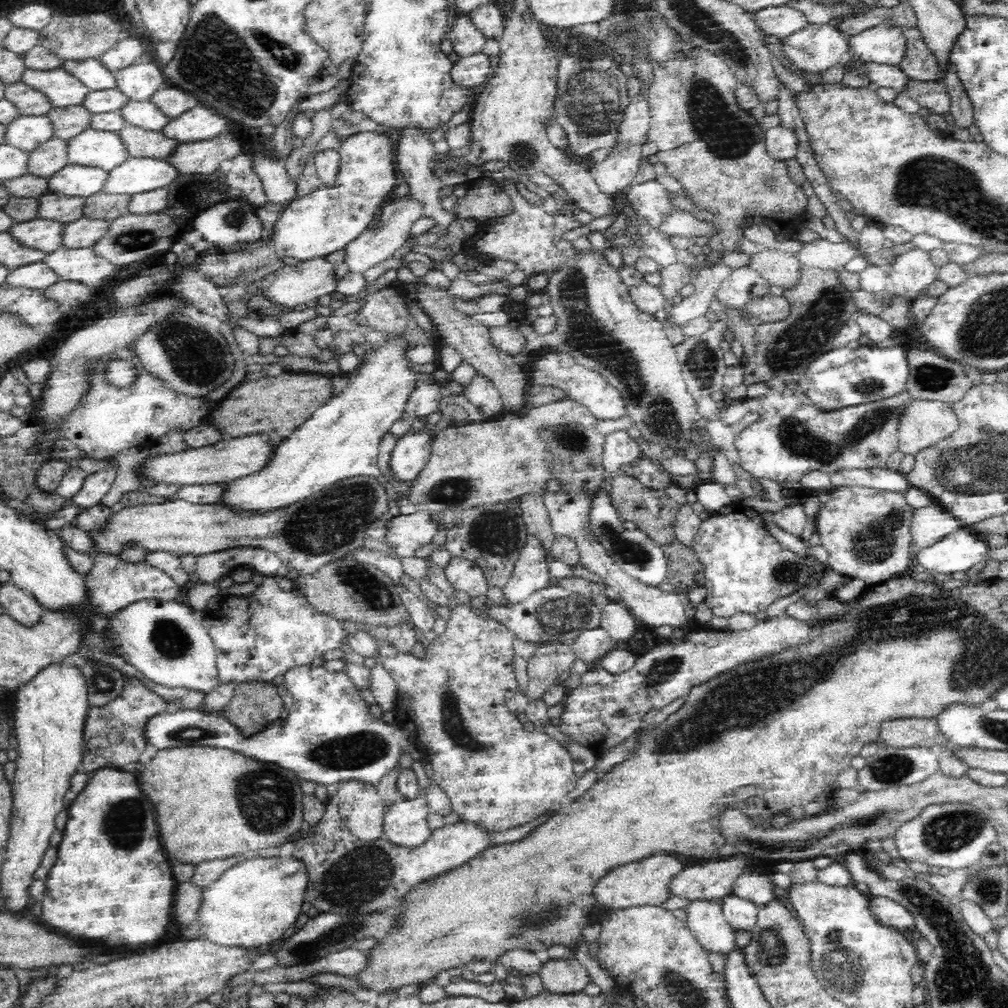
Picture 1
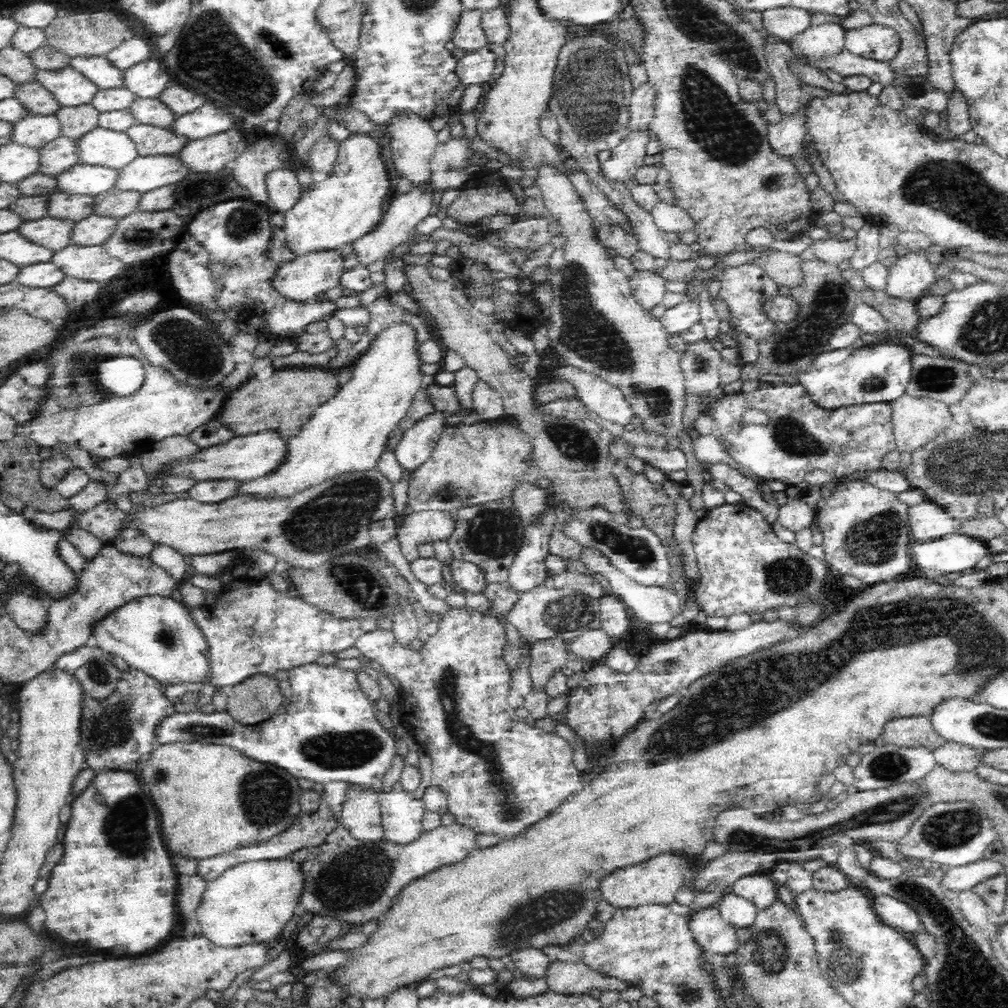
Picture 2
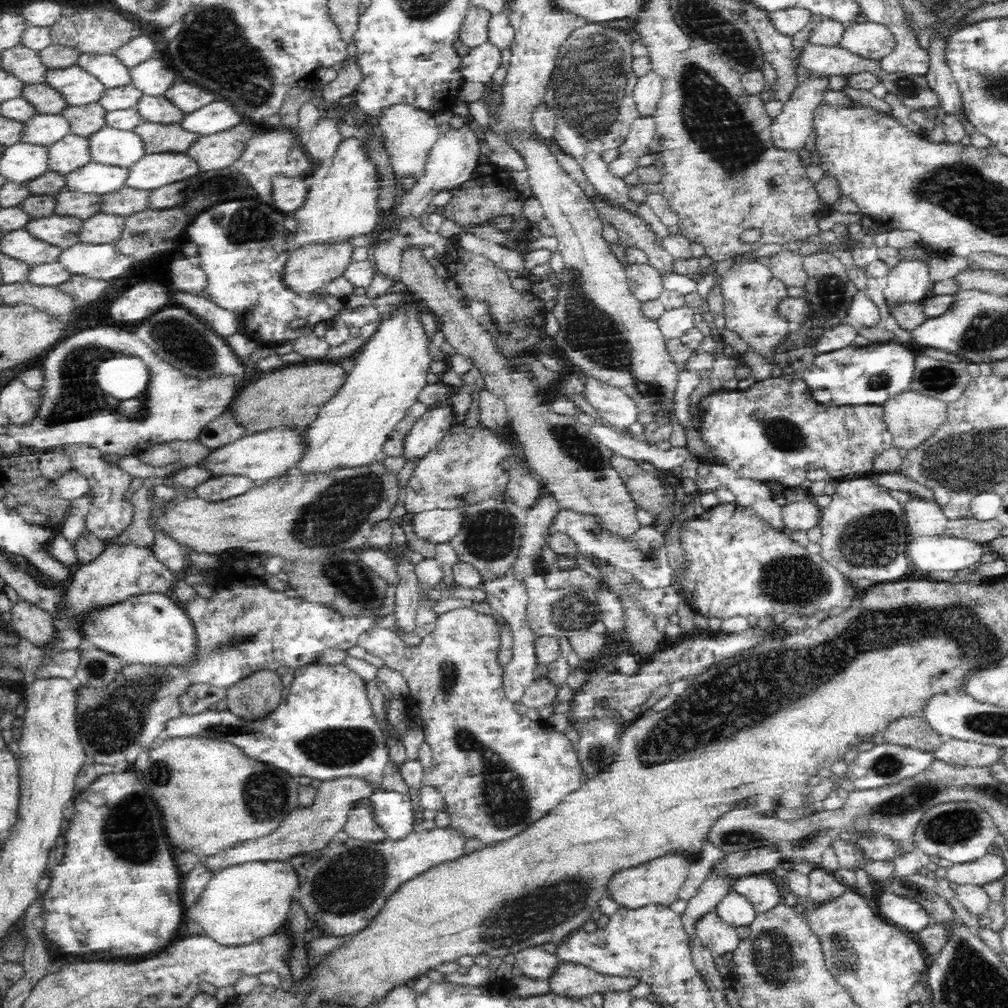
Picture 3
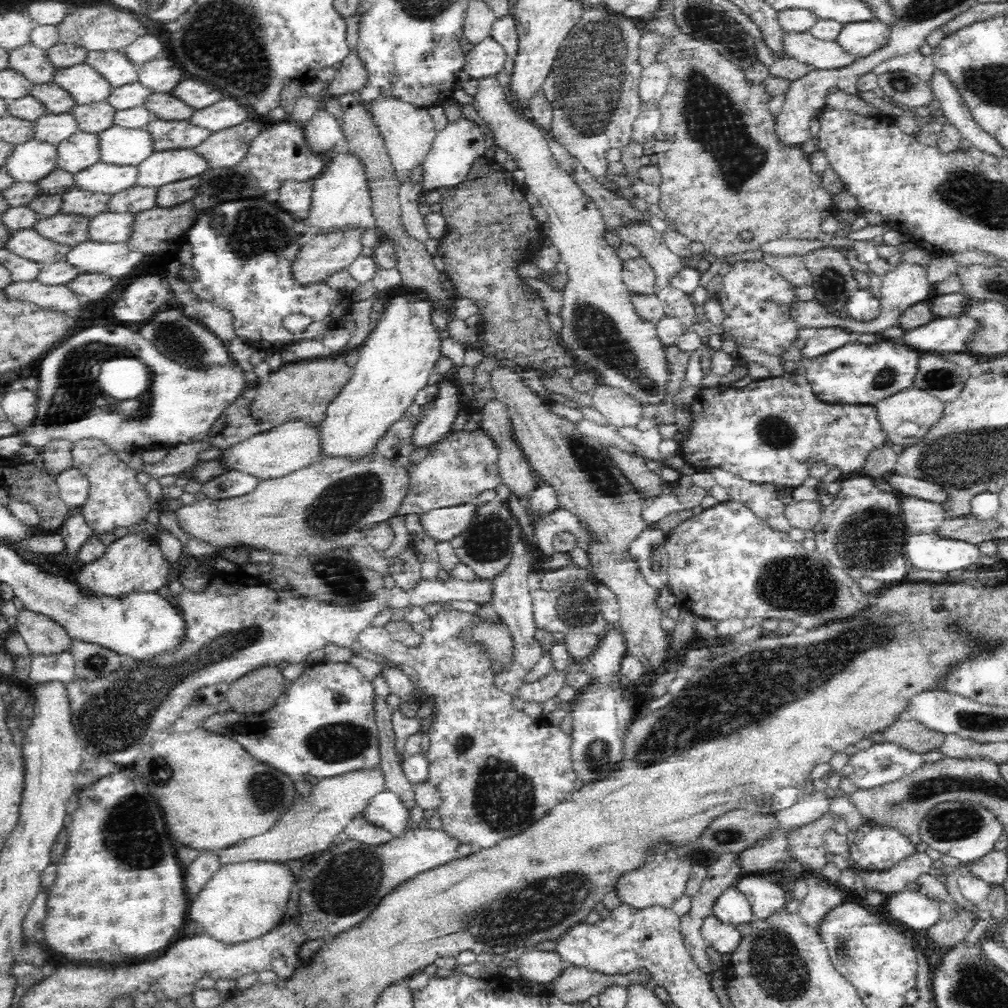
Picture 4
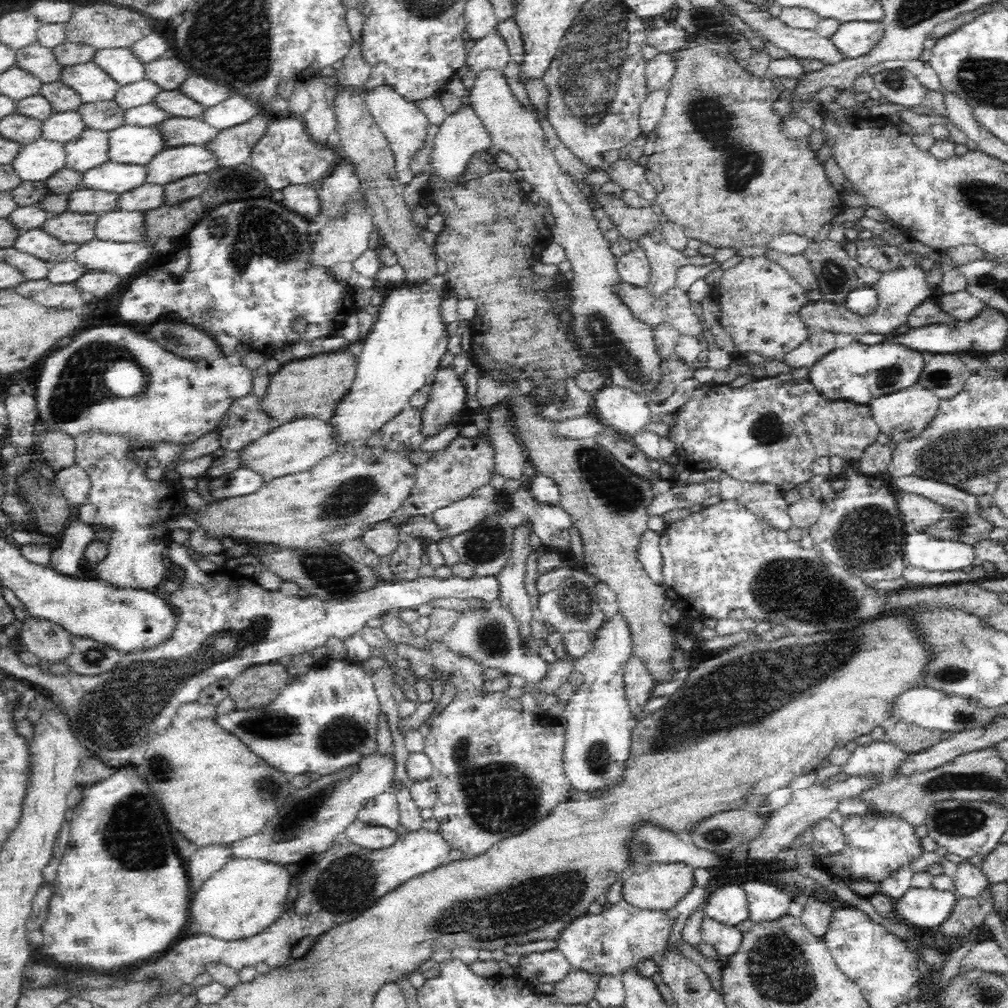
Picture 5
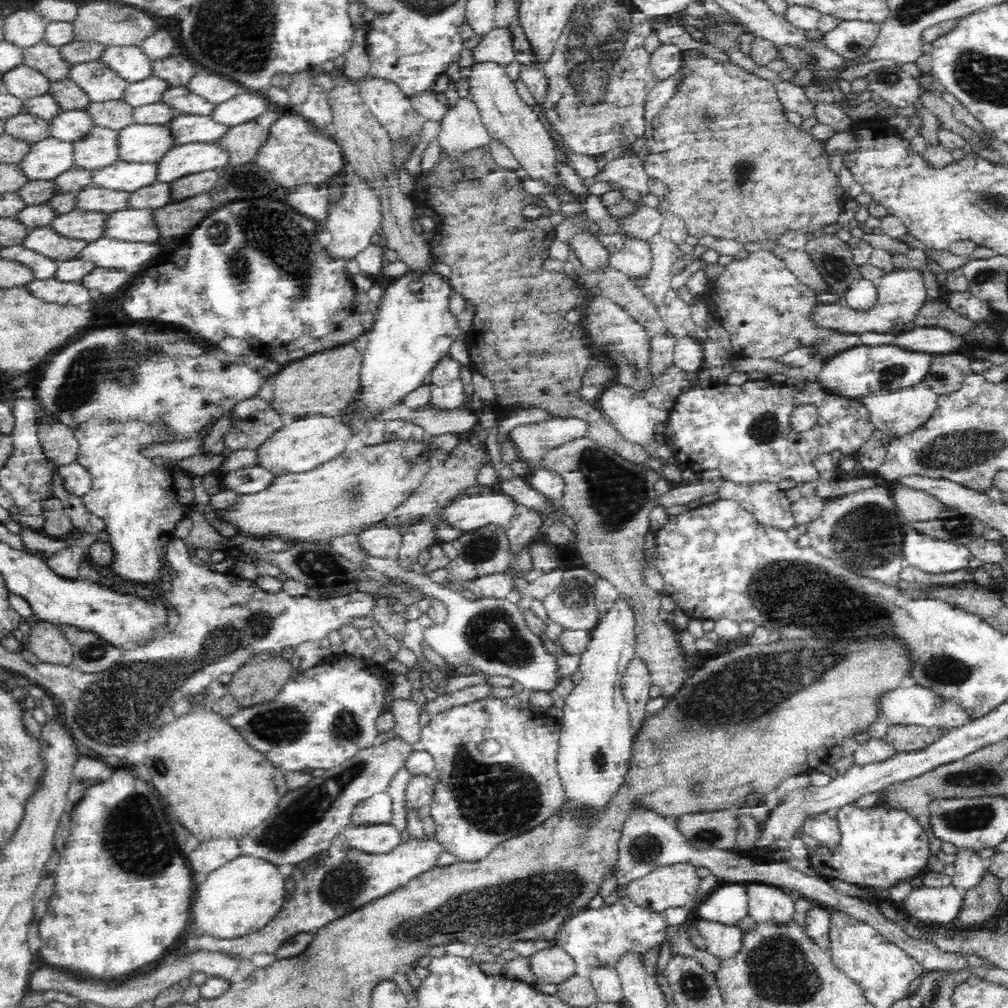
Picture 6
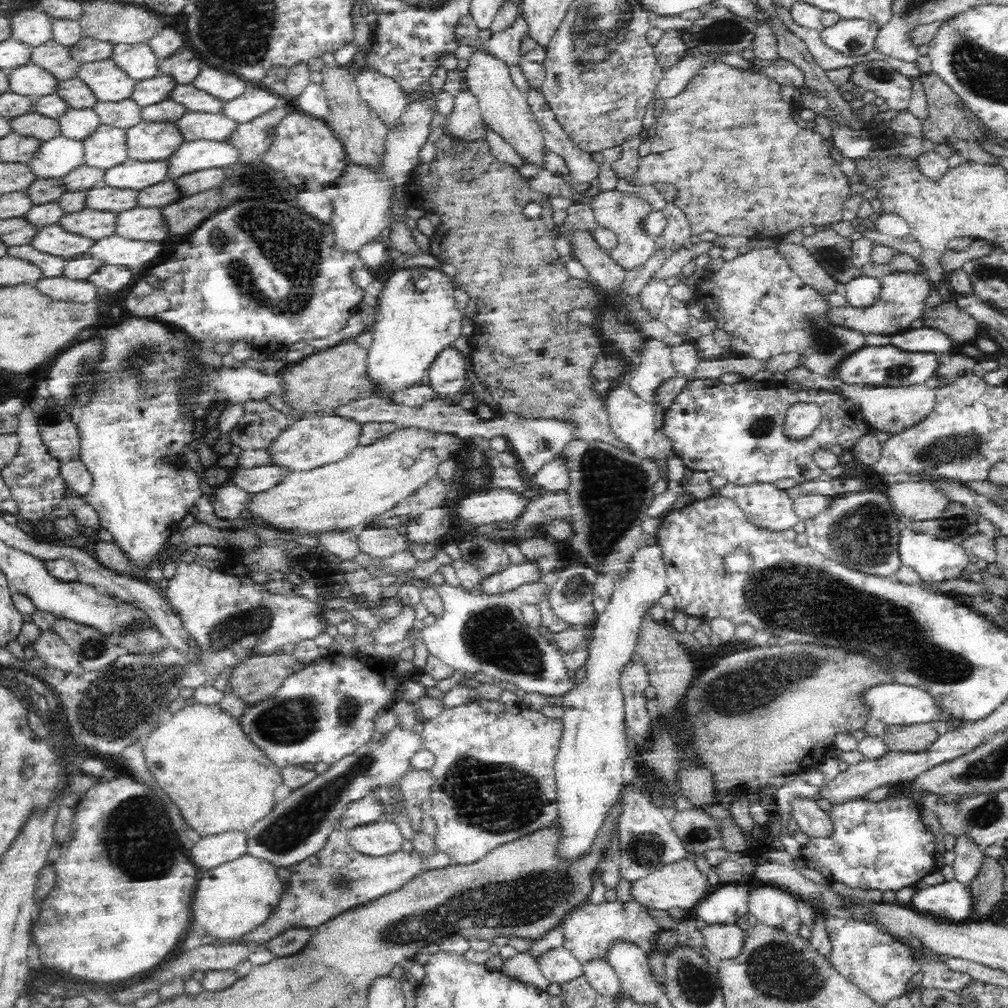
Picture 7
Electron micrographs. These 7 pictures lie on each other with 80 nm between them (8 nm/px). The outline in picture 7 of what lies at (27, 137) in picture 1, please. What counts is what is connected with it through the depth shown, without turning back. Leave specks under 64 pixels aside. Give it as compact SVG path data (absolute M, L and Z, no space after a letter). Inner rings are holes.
M93 108L70 109L64 116L60 116L58 121L60 121L60 133L64 137L79 141L92 136L102 124L100 115Z

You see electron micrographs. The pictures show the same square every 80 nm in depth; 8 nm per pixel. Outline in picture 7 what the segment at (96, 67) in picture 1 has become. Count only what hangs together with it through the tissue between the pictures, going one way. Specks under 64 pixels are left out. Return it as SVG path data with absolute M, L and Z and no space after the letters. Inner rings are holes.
M116 44L110 58L137 81L162 74L160 59L148 44Z

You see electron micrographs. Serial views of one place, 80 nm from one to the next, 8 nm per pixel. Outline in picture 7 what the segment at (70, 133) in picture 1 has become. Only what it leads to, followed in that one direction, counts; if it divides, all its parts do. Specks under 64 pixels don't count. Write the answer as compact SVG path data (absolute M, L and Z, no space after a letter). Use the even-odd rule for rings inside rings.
M124 99L120 102L102 102L94 104L93 109L100 115L102 124L130 129L142 121L142 108L134 99Z

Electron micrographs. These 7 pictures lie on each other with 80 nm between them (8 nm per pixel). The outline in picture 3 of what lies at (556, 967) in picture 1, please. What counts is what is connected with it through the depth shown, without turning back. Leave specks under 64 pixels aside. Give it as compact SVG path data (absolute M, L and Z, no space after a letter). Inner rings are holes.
M560 964L549 979L550 993L570 999L582 1000L593 994L629 991L641 983L641 978L630 976L606 976L583 965Z

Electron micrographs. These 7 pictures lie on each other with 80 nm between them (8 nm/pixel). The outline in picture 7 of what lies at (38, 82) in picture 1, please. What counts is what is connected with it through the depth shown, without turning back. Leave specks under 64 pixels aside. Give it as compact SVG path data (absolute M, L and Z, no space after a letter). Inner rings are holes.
M112 58L84 63L77 78L90 86L94 96L102 102L132 99L132 92L138 84L138 81L126 73Z

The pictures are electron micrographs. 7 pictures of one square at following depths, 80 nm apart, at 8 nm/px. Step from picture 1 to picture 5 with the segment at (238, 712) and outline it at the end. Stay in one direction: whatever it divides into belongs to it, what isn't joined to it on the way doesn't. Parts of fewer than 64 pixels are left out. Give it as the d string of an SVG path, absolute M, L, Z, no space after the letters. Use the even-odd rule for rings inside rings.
M279 661L249 666L228 682L229 698L238 710L266 706L278 696L288 678L288 667Z

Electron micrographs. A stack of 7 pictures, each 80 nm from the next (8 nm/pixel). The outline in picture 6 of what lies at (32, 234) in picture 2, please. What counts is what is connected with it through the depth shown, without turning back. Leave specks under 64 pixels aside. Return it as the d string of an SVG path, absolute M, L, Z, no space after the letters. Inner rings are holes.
M72 210L58 215L50 225L66 237L76 237L88 242L104 237L108 213Z

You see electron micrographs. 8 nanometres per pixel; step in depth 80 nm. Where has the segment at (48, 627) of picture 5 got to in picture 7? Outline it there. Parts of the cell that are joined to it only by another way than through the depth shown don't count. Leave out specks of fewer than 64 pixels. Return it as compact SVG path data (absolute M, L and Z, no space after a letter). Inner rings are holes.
M42 632L42 636L30 647L46 665L64 672L77 672L81 668L81 659L76 653L53 632Z

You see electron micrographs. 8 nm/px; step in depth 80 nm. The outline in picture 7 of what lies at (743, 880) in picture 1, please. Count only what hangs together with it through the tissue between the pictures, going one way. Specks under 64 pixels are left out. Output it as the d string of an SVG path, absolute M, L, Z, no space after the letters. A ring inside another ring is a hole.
M760 884L756 890L749 893L749 913L753 914L758 923L764 923L768 926L783 930L787 934L797 934L802 926L798 908L797 899L790 892L768 884Z

